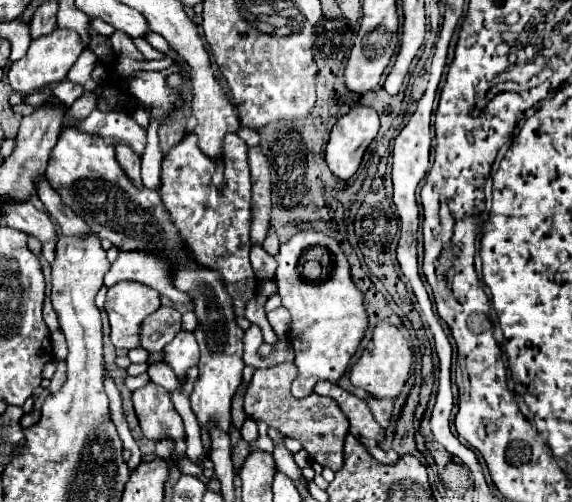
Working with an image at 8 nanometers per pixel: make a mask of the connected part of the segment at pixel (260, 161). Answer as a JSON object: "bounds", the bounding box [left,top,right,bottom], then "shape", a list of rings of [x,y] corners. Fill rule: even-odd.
{"bounds":[248,146,270,246],"shape":[[[260,146],[248,148],[252,176],[252,246],[262,244],[270,228],[270,166]]]}

